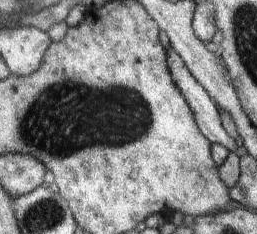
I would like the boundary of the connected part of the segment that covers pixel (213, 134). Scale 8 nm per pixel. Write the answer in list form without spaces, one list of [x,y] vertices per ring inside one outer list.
[[[170,45],[167,49],[168,66],[172,71],[175,83],[185,96],[196,116],[201,133],[211,143],[219,143],[233,152],[238,147],[235,138],[225,129],[222,122],[222,111],[207,90],[197,81],[191,70],[185,65],[177,50]]]

